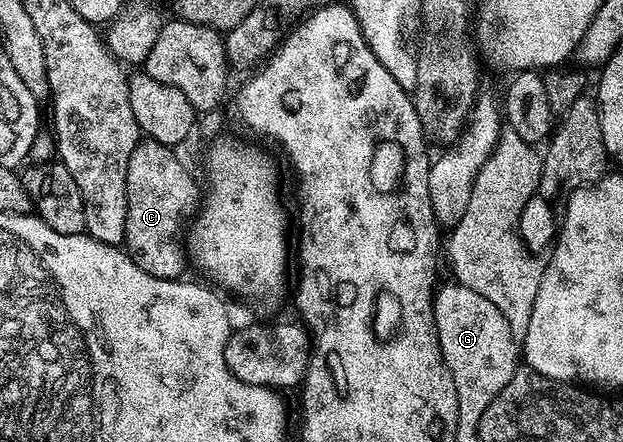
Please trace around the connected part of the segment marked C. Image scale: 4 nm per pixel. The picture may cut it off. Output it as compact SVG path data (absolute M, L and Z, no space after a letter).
M149 139L139 140L138 146L132 151L126 176L128 215L124 249L136 264L148 271L148 275L177 281L185 274L182 272L186 265L188 269L184 226L199 212L200 189L198 193L193 175L174 153L177 152L171 146Z

